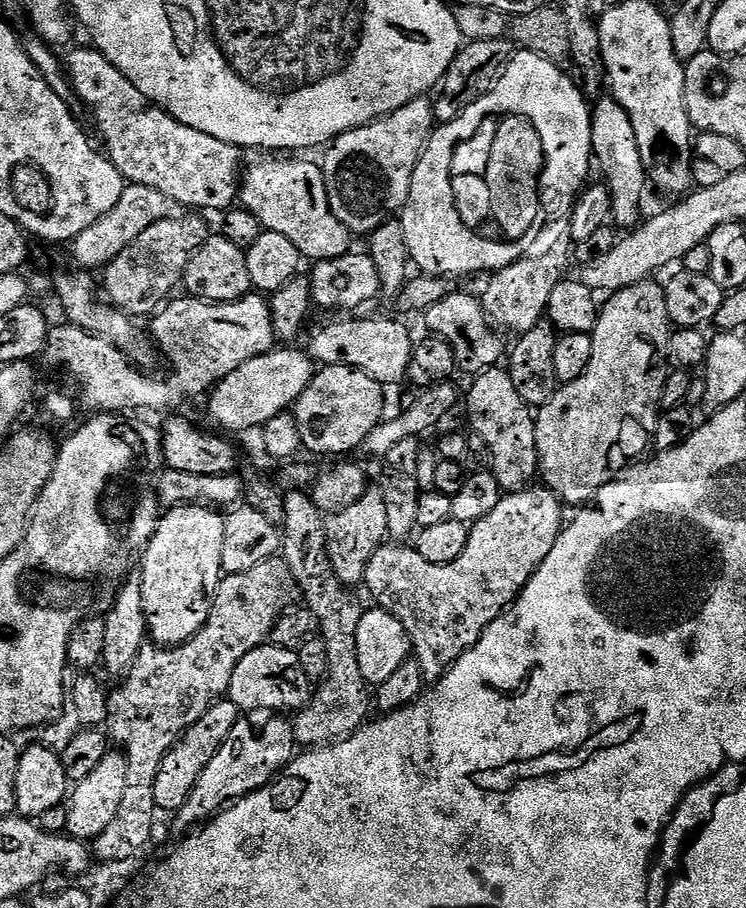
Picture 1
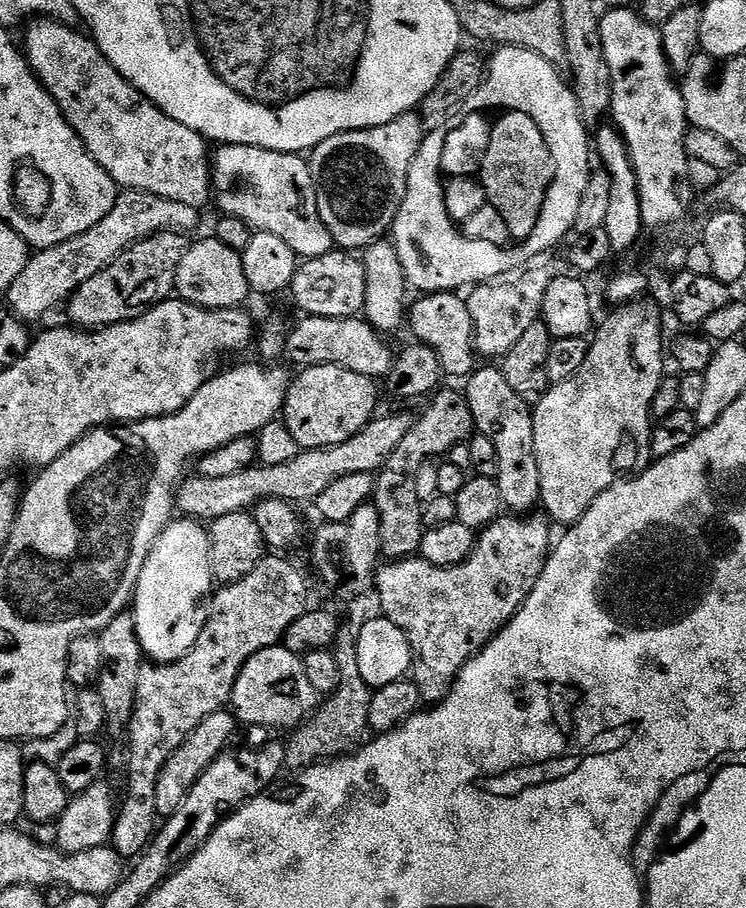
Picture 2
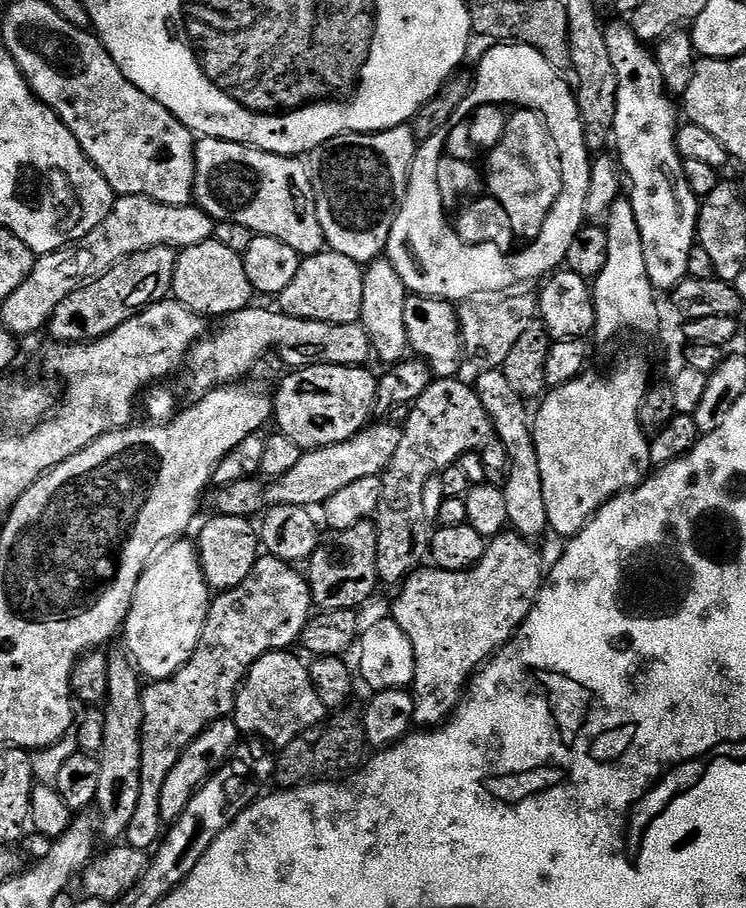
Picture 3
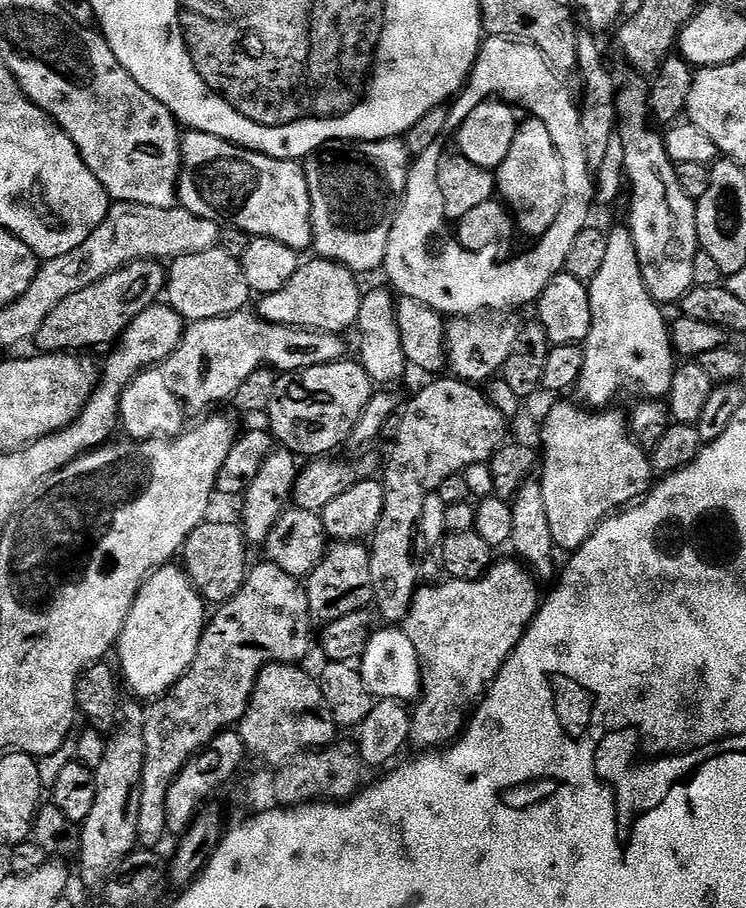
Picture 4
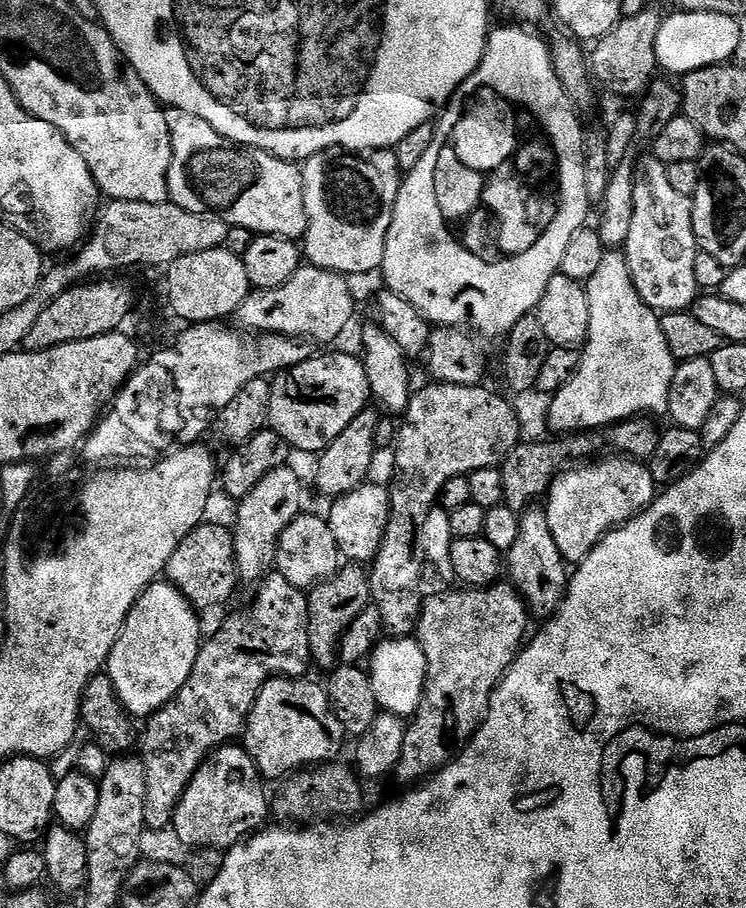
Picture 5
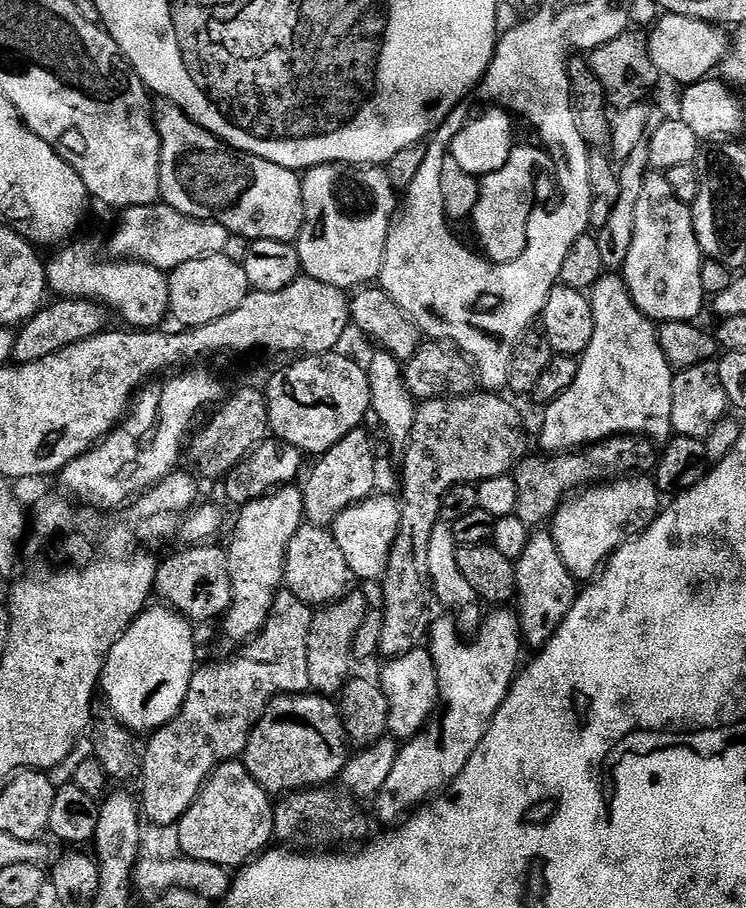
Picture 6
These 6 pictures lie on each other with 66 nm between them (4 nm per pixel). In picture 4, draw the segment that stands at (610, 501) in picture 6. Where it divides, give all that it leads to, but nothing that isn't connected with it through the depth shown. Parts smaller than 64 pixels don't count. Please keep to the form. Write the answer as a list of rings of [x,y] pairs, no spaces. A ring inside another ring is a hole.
[[[576,402],[556,404],[549,410],[544,429],[540,432],[544,452],[542,448],[542,471],[538,479],[542,486],[542,498],[546,501],[546,519],[550,521],[550,534],[557,549],[565,548],[568,554],[581,548],[603,520],[639,501],[654,484],[649,453],[632,439],[625,413],[623,416],[620,412],[612,411],[616,410],[589,411]]]

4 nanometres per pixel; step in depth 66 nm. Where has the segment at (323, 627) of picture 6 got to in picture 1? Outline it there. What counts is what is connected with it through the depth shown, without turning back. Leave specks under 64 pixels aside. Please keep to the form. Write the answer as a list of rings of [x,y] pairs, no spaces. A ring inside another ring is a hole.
[[[379,486],[367,488],[356,502],[346,506],[346,510],[331,513],[325,519],[324,529],[328,543],[328,557],[336,577],[345,586],[363,585],[366,566],[370,566],[370,558],[374,558],[381,544],[389,539],[386,526],[386,498],[382,498],[382,490]]]

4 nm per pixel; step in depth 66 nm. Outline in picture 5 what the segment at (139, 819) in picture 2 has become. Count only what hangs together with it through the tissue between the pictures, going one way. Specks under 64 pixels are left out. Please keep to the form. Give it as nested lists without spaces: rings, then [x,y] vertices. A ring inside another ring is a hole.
[[[269,574],[265,576],[262,583],[257,588],[260,589],[256,592],[256,601],[249,606],[248,612],[240,612],[237,616],[230,617],[209,640],[207,637],[207,639],[201,643],[200,653],[194,662],[194,670],[190,670],[190,678],[186,678],[186,686],[182,686],[182,690],[178,690],[176,697],[170,702],[166,702],[166,706],[162,706],[162,710],[158,710],[153,716],[147,717],[146,724],[148,724],[148,729],[146,729],[145,732],[143,729],[142,735],[139,737],[138,752],[144,761],[144,769],[146,770],[146,798],[144,799],[146,818],[144,819],[144,826],[149,832],[162,831],[171,825],[174,810],[178,806],[178,802],[182,798],[186,786],[194,778],[194,774],[198,770],[200,763],[202,763],[215,748],[221,748],[224,744],[233,743],[233,741],[243,733],[250,710],[254,706],[254,702],[258,698],[258,694],[267,680],[271,680],[274,676],[304,678],[309,675],[308,668],[310,669],[310,665],[312,664],[312,651],[310,650],[310,630],[308,629],[307,595],[305,595],[301,589],[290,586],[290,582],[286,582],[286,578],[282,578],[278,574]]]

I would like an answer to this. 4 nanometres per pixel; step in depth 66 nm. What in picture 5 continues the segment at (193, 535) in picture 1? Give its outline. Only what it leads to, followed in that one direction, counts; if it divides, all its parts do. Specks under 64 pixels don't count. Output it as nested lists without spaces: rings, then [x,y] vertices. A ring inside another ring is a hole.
[[[151,584],[138,598],[106,665],[124,711],[133,718],[153,716],[186,686],[200,653],[202,635],[197,609],[173,584]]]

